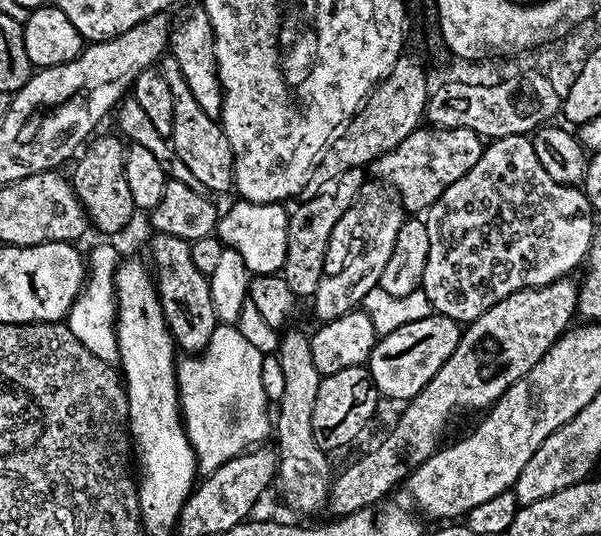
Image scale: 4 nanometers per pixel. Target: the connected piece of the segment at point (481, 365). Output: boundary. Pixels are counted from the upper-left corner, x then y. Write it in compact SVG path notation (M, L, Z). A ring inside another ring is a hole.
M562 277L560 279L553 280L551 283L545 284L538 288L522 288L520 291L514 291L508 296L508 298L501 299L500 302L494 303L488 311L477 317L477 319L471 321L462 331L462 336L460 342L457 343L456 350L449 355L449 358L444 362L444 366L440 368L433 375L433 378L426 383L421 390L411 399L407 401L407 404L403 407L405 408L402 414L399 416L396 424L393 426L392 430L387 434L386 438L378 445L375 446L371 452L366 452L363 454L359 460L354 460L342 473L335 475L333 477L332 483L330 485L330 492L326 495L326 502L324 505L325 511L330 511L329 515L331 517L337 518L339 516L347 516L353 512L358 512L362 508L374 508L379 502L385 501L386 496L394 487L401 485L405 481L407 476L411 476L412 473L419 468L422 463L424 463L428 457L430 457L434 452L436 452L441 445L441 438L445 434L448 428L448 421L450 421L454 416L466 411L466 410L481 410L487 409L490 405L494 404L495 401L499 399L506 392L508 386L516 383L520 378L524 376L532 367L536 366L536 363L544 356L544 354L554 345L555 341L563 335L565 331L569 329L571 325L571 318L575 317L578 308L578 290L579 283L574 280L573 277Z

